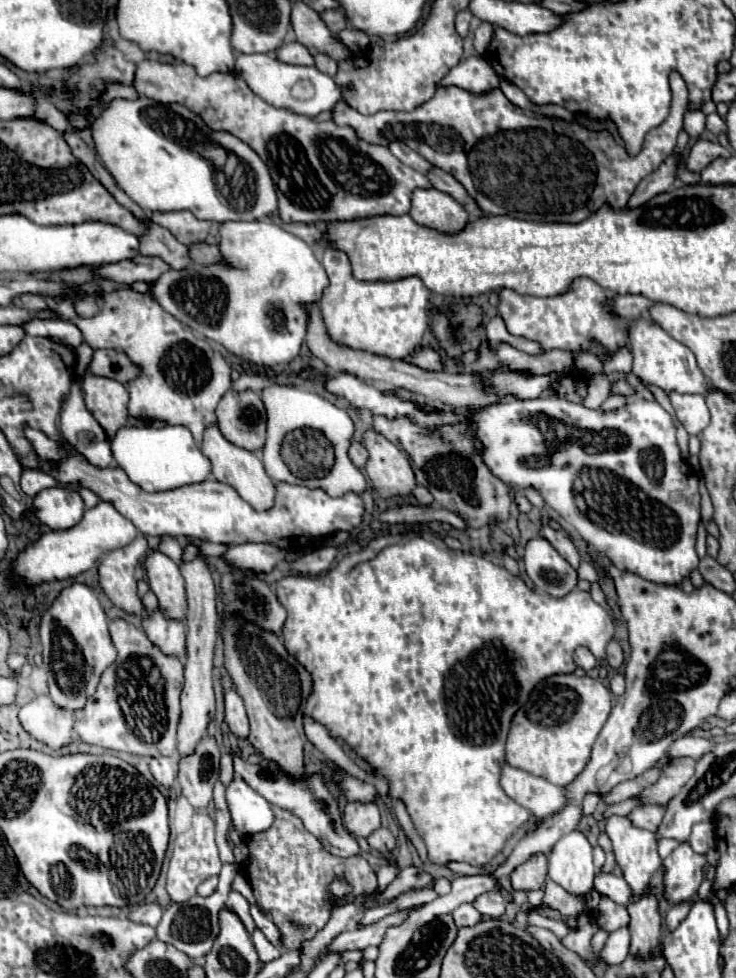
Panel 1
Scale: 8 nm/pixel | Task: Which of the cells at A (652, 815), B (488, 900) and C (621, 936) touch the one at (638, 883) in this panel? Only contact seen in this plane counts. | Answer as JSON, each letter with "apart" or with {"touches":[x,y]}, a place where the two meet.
{"A":{"touches":[639,826]},"B":"apart","C":"apart"}

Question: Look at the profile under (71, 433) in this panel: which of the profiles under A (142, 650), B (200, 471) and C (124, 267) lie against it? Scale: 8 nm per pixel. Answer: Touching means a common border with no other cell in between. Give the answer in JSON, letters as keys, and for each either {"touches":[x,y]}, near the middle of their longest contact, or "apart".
{"A":"apart","B":{"touches":[111,451]},"C":"apart"}

